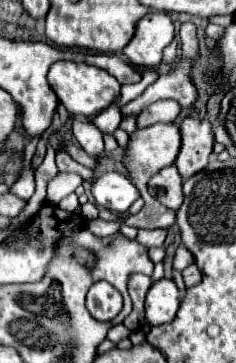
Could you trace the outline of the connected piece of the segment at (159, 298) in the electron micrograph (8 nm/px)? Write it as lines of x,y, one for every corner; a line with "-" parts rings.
162,278
152,284
146,296
146,320
152,326
172,322
180,308
180,290
174,280

